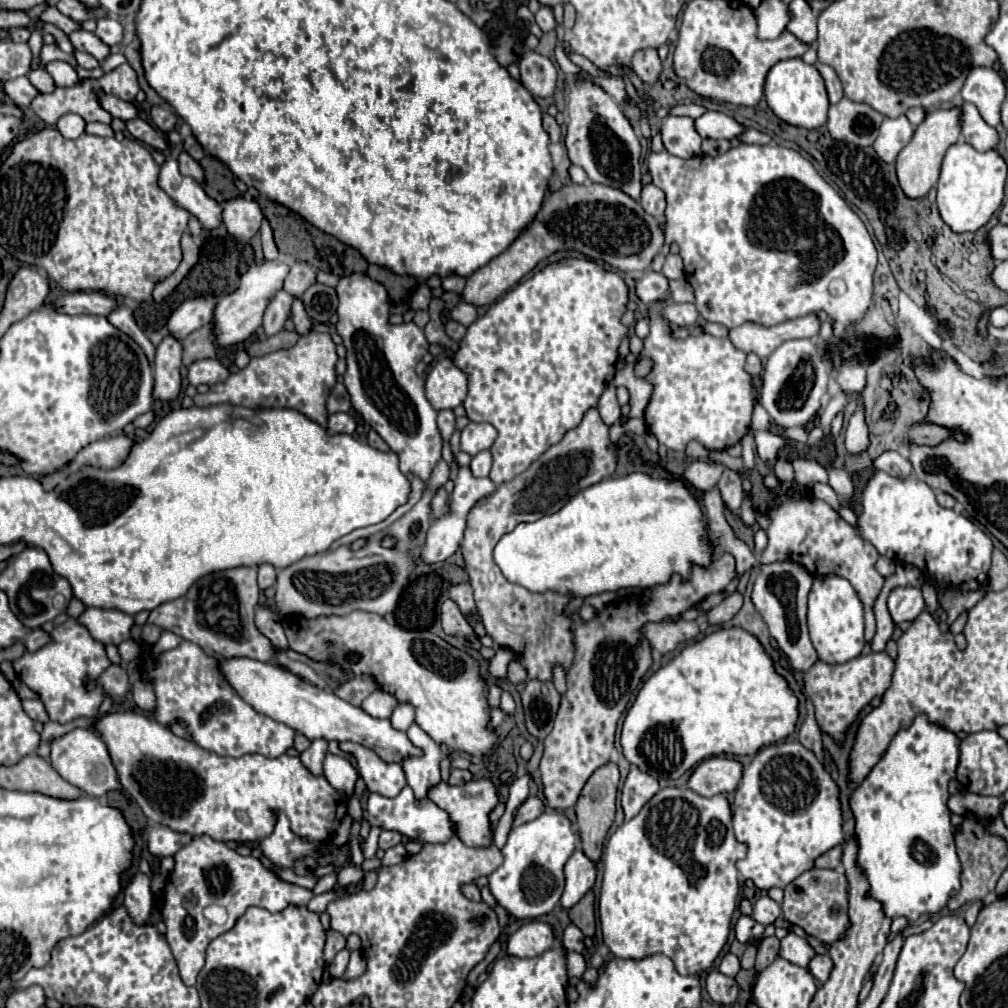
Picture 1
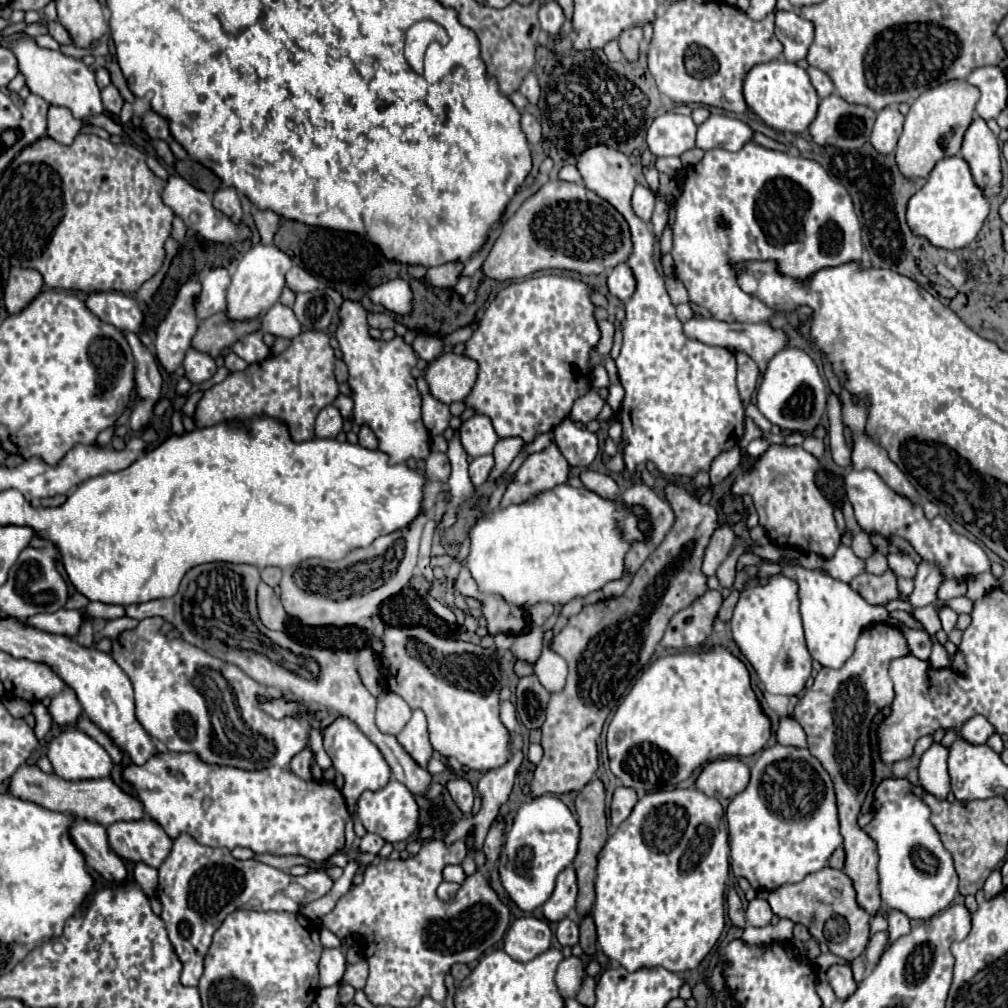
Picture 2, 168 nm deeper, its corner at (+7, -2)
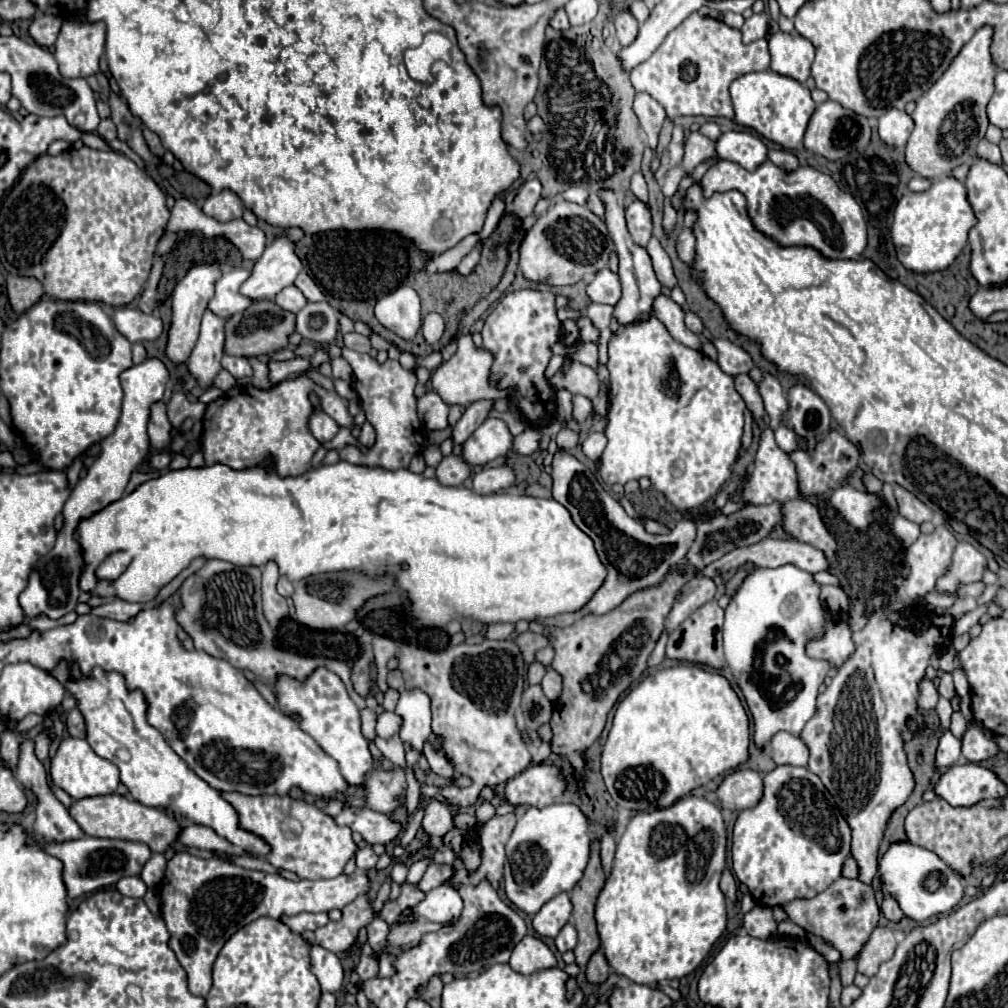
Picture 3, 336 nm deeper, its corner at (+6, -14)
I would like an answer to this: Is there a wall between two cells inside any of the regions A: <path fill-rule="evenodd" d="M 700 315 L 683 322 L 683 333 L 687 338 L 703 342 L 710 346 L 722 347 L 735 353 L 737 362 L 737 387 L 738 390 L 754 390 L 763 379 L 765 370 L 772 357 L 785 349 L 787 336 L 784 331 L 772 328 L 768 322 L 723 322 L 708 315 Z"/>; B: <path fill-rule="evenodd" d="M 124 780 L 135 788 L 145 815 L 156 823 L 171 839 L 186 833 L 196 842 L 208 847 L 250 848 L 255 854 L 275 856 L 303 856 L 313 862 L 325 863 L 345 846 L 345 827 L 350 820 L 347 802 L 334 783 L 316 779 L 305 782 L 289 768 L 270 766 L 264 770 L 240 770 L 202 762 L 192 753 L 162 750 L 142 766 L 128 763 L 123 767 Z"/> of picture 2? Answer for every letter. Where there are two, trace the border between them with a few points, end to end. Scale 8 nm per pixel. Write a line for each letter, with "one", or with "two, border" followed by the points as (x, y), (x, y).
A: two, border (735, 353), (743, 351), (756, 364), (759, 381)
B: one

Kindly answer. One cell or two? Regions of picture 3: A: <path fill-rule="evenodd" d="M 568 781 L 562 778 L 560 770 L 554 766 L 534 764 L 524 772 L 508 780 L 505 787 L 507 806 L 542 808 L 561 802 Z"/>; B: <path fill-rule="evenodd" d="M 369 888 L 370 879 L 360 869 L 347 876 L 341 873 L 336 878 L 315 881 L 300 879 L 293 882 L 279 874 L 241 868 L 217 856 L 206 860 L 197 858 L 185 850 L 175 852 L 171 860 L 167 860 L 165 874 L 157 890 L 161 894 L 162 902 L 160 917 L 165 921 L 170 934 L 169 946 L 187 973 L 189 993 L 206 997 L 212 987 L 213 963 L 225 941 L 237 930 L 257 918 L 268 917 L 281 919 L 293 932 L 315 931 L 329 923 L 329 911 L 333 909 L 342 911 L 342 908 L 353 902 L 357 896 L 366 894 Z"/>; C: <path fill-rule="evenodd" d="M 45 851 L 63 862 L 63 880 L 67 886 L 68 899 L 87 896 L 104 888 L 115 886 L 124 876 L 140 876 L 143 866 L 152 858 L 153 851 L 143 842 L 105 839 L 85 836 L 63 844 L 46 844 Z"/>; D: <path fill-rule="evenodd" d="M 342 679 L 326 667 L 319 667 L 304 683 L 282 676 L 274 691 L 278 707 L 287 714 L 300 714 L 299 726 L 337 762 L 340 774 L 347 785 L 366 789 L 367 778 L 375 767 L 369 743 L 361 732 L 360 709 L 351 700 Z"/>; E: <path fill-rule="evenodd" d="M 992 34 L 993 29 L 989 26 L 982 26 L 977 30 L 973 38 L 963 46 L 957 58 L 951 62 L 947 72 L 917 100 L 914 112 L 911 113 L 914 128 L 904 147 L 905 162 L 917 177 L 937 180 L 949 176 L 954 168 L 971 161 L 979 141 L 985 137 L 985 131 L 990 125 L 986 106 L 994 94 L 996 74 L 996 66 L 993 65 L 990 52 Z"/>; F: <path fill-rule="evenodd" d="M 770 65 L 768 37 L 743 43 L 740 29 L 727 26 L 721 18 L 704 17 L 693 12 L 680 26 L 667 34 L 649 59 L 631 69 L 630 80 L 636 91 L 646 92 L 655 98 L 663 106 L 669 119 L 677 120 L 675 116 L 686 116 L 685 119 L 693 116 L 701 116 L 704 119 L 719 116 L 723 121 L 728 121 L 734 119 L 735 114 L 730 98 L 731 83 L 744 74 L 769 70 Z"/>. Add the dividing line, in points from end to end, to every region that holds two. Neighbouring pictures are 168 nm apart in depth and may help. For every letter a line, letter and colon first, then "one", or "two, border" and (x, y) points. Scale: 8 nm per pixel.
A: one
B: two, border (327, 913), (305, 911), (279, 918)
C: one
D: one
E: one
F: one

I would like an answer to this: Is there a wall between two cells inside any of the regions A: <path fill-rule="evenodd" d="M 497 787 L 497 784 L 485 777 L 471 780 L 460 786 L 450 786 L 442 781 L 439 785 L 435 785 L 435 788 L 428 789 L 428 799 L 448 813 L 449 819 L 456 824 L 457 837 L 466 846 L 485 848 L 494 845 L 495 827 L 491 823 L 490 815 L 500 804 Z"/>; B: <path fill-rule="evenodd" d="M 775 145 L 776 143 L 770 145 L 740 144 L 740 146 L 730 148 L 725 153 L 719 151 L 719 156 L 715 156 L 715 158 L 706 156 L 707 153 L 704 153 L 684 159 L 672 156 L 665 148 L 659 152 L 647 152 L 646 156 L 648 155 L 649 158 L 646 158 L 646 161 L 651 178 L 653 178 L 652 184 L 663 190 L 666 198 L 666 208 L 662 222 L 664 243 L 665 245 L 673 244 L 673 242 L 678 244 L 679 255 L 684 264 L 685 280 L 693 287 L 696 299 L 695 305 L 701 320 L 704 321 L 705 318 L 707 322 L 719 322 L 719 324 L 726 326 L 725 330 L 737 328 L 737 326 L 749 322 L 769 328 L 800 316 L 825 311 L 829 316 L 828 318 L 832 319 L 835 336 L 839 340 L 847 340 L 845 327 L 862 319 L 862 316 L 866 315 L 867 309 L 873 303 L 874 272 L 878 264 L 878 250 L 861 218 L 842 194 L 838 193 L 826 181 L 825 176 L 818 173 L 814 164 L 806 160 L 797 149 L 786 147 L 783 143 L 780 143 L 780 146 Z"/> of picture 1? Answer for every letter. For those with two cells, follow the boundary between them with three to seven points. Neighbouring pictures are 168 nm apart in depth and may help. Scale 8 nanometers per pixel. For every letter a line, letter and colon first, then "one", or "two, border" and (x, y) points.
A: one
B: one

